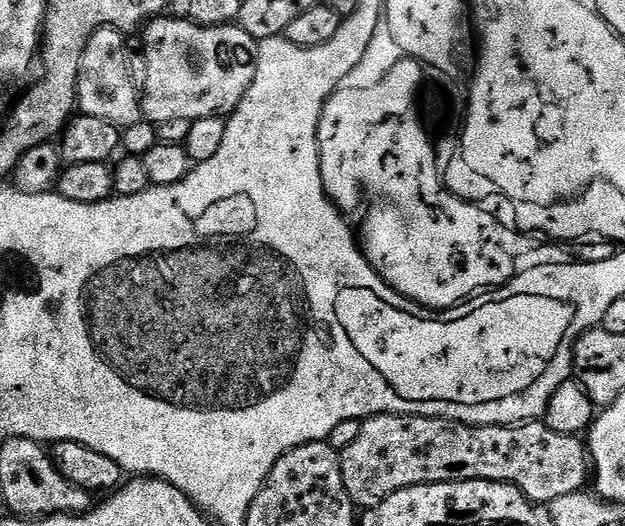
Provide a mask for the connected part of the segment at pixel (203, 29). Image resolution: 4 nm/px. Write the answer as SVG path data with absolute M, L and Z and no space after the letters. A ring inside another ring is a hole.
M157 16L151 19L142 30L142 35L144 34L144 86L142 82L140 109L143 117L153 124L159 124L166 120L186 120L190 123L193 122L195 118L205 118L206 116L214 116L215 114L223 115L225 112L235 110L237 104L243 100L245 92L251 88L252 81L256 75L254 55L258 50L257 39L250 37L238 24L229 24L227 26L200 26L187 16L181 16L181 18L168 17L169 16Z

